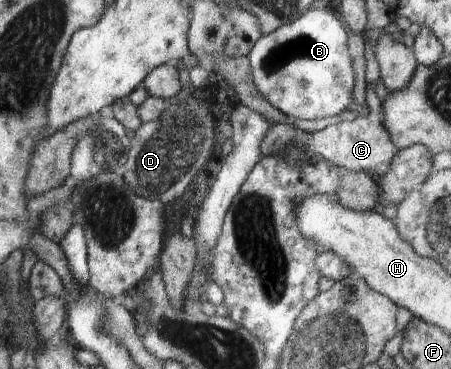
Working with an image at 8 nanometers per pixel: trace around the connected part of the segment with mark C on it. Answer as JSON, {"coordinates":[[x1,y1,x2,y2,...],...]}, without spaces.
{"coordinates":[[366,115,356,117,352,121,326,126,313,133,302,131,286,123,272,125,262,139,261,156,274,155,277,151,282,151,291,145,299,147,304,156,321,156,326,162,334,163,344,170,374,173,378,174,379,178,386,172,397,151,391,141,391,135,383,127,382,122]]}

